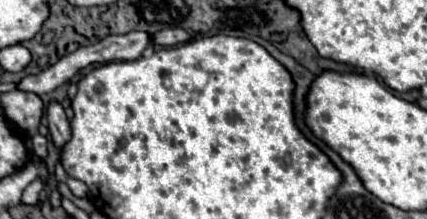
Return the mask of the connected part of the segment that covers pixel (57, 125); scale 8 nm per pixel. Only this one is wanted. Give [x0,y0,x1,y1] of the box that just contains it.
[47,102,71,150]

